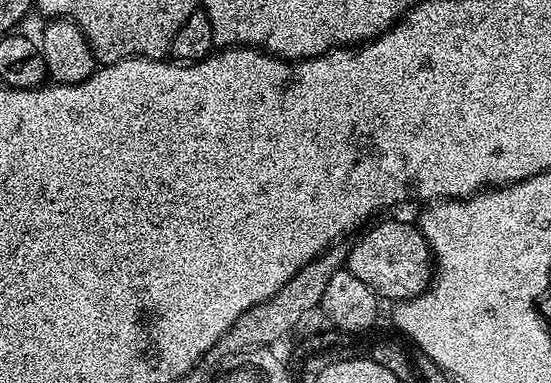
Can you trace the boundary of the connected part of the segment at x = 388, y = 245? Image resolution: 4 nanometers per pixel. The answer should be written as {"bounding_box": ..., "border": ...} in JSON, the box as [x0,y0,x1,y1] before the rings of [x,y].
{"bounding_box":[346,221,434,303],"border":[[[379,221],[368,227],[373,229],[365,228],[364,238],[349,248],[346,268],[362,279],[362,283],[366,283],[377,298],[389,297],[392,303],[411,301],[429,288],[434,272],[432,253],[413,222],[411,225],[408,221]]]}

